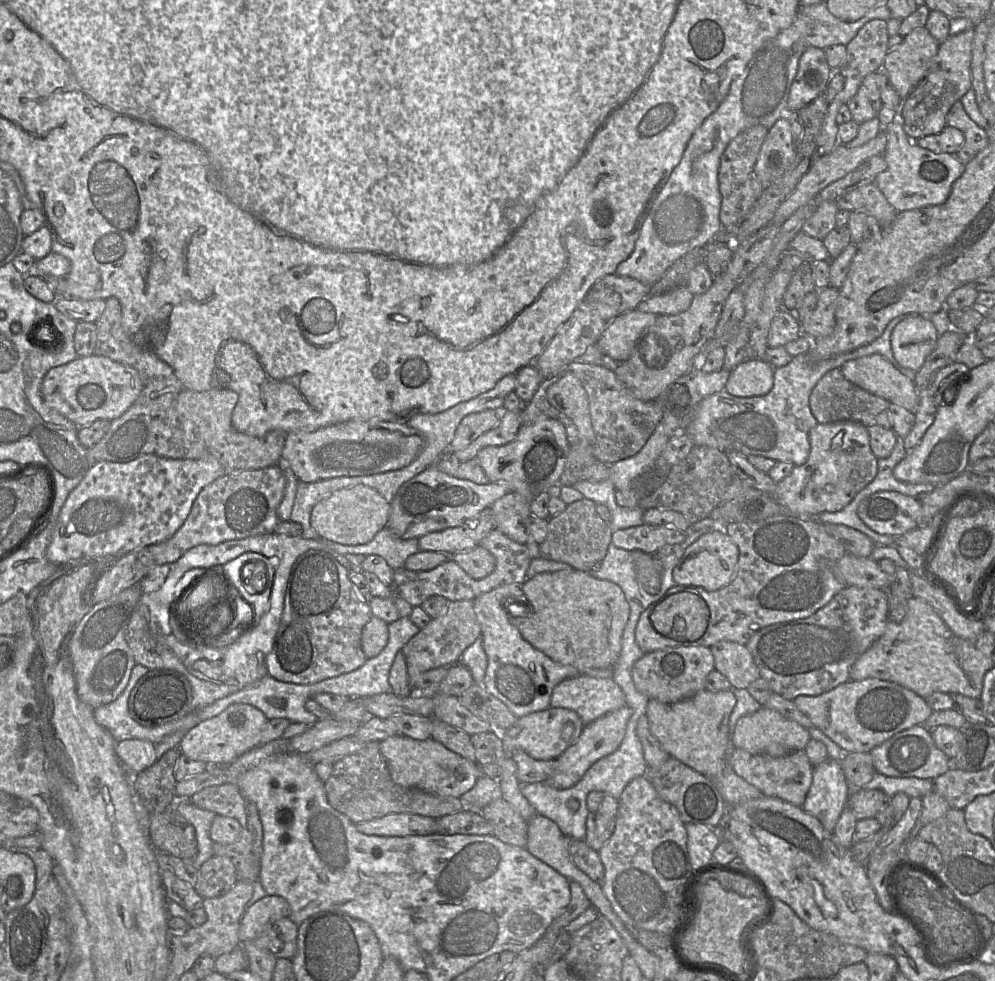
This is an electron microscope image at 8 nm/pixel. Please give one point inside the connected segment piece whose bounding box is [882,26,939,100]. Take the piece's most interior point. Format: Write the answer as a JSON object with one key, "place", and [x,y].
{"place":[906,64]}

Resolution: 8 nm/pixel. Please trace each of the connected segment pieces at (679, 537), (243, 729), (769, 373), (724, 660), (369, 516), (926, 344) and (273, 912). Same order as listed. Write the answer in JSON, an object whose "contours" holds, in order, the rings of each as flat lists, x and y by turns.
{"contours":[[[645,523,612,532,612,543,616,547,648,554,657,554,662,546,681,544,685,539,684,531,674,527,653,526]],[[244,703,233,704,189,730,178,748,187,757,203,761,208,766,225,766,259,745,261,731,267,722,267,717,256,707]],[[748,358,731,371,725,391,736,397,766,395,773,388,774,369,766,360]],[[720,641,710,649,715,670,726,677,732,688,746,689,760,677,757,665,745,645]],[[356,485,343,488,318,502,312,509,310,524,320,538,347,546,369,543,383,529,390,515,390,504,375,489]],[[921,315,903,318,892,331,893,354,900,365,918,371,935,349,938,337,931,320]],[[277,895,264,896,245,910,240,921,240,943,254,941,268,923,289,917,289,914,290,905,286,899]]]}

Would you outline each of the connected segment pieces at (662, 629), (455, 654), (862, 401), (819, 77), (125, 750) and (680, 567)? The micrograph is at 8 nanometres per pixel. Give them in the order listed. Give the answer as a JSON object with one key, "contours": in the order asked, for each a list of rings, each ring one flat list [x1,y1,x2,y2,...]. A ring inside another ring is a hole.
{"contours":[[[686,592,674,593,654,607,650,620,654,629,664,637,682,642,695,641,707,629,709,608,700,596],[676,617,683,618,686,623,681,633,673,633]],[[473,600,449,602,440,617,431,619,429,624,420,629,402,648,411,688,414,689,417,678,422,673,460,662,463,652,479,637,481,637,481,626,474,610]],[[840,368,828,371,814,386,809,405,812,414,821,424,852,421,858,422,866,427,876,424,877,416,888,410,890,402,886,399,875,396,860,387,849,382,842,374]],[[808,47,799,60,797,73,788,95,787,111,797,113,824,94,832,72,825,51,821,48]],[[122,740,114,749,118,759,137,774,153,765,158,759,155,744,147,740]],[[723,529,703,533,689,545,679,557,672,570,672,577,677,585,703,588,708,592,727,586,735,576,739,550]]]}

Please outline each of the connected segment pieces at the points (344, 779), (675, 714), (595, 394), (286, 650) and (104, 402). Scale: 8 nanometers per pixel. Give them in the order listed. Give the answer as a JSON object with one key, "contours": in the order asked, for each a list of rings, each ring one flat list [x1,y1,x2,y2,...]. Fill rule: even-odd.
{"contours":[[[369,742,360,751,333,764,331,775,324,782,328,802,333,808,347,816,354,824,391,813,418,814,437,819,465,809,460,798,440,796,395,783,381,753,380,742]],[[703,689,691,698,673,704,650,699,646,715,652,734,665,752,710,780,719,781,726,767,728,722,735,704,736,698,732,690]],[[573,361,566,372,572,372,581,381,588,397,591,423,595,432,592,453,608,465,637,454,650,438,663,417,656,401,642,401,634,397,615,373,601,364]],[[308,550,301,554,294,562,284,592,284,604,281,615,281,622,277,631,272,651,266,656,266,666,268,675,282,682,307,685,315,684,322,680,333,678,345,673,352,672,360,668,367,660,361,647,361,634,364,626,372,617,372,612,369,603,362,600,355,586,349,579,349,571,338,563,336,558,323,550]],[[93,354,51,368,44,376,41,395,50,408,80,428,96,420,117,419,136,401,142,388,142,381,134,368]]]}

